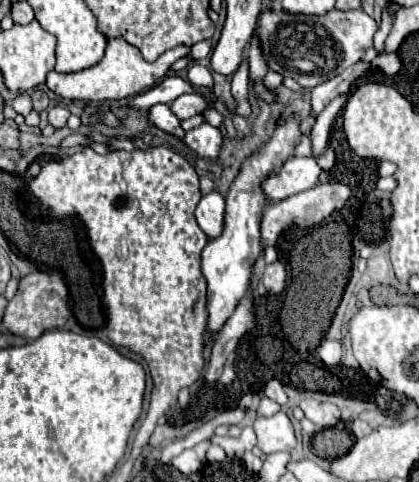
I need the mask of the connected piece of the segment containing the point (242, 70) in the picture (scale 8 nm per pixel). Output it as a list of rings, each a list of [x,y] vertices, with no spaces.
[[[246,56],[242,58],[240,66],[234,72],[232,94],[234,94],[236,102],[238,102],[236,112],[242,114],[242,116],[248,116],[250,114],[250,106],[248,106],[248,58]]]

